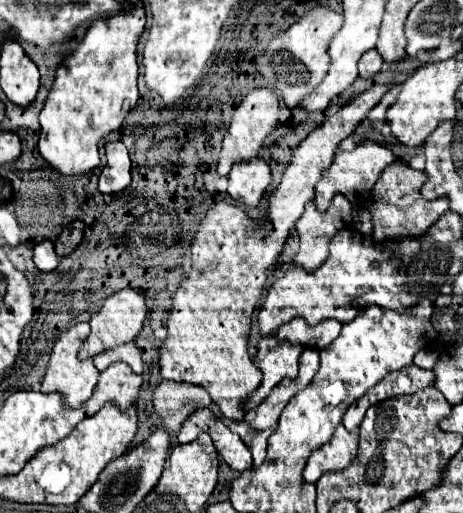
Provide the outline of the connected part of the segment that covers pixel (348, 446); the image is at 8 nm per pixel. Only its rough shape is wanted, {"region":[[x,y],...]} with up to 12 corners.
{"region":[[339,425],[331,441],[315,449],[303,481],[345,469],[357,455],[357,433]]}

